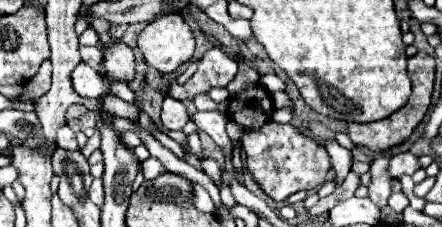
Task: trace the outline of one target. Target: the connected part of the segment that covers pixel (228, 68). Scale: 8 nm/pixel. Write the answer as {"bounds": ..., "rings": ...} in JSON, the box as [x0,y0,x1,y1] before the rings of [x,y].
{"bounds":[170,46,238,102],"rings":[[[214,46],[202,56],[196,74],[186,84],[178,82],[172,84],[170,96],[182,102],[192,100],[196,94],[208,94],[210,88],[228,86],[228,82],[236,76],[236,72],[238,72],[236,62],[222,48]]]}

